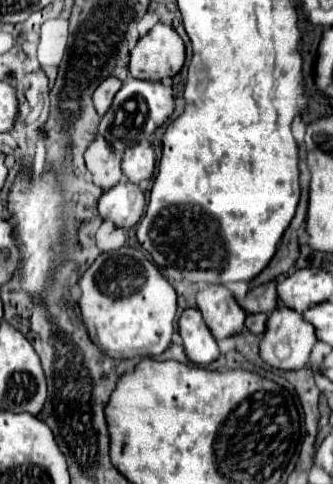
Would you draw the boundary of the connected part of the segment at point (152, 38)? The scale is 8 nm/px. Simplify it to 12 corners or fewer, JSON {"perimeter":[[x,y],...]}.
{"perimeter":[[158,22],[130,52],[130,74],[164,80],[186,52],[176,30]]}

